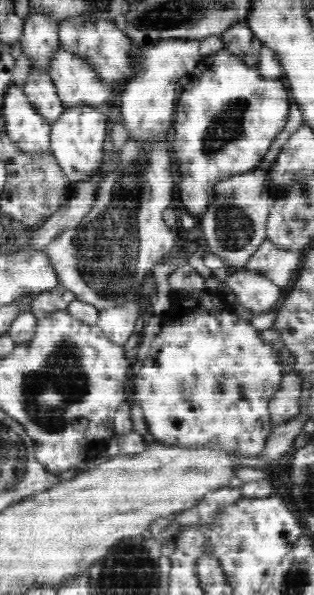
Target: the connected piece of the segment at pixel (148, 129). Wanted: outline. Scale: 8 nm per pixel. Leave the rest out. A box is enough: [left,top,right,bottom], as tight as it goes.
[121,39,200,144]

